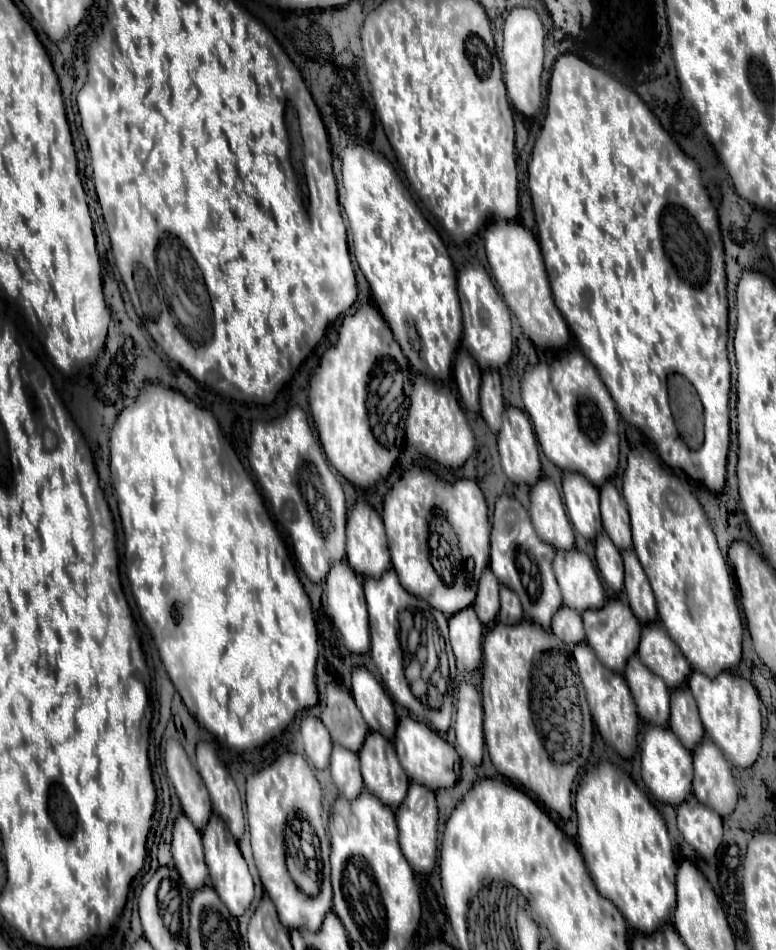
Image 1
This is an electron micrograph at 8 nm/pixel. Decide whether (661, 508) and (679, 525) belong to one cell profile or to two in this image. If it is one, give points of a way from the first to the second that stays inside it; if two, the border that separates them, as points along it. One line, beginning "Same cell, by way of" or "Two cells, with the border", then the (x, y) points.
Same cell, by way of (669, 517)

